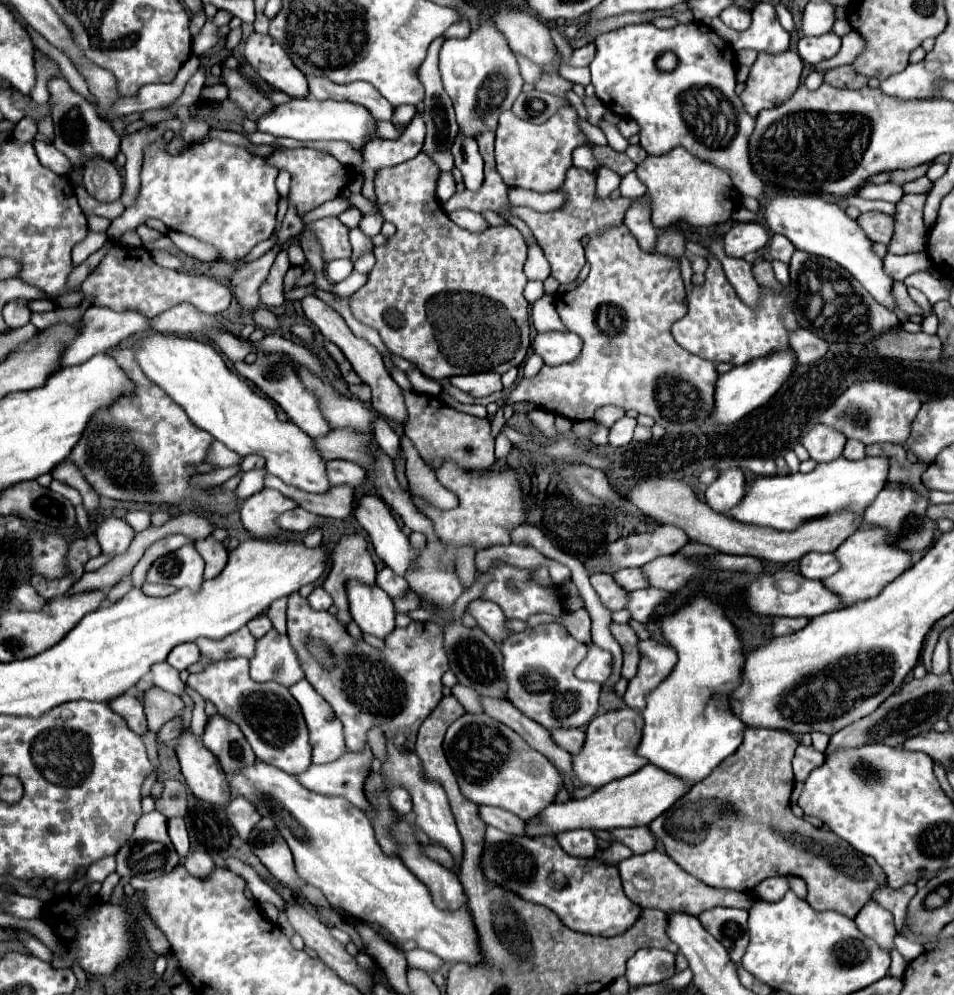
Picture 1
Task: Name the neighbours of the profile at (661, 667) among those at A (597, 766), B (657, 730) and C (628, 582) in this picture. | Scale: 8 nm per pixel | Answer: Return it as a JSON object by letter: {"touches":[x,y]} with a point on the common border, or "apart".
{"A":{"touches":[633,709]},"B":{"touches":[664,679]},"C":"apart"}

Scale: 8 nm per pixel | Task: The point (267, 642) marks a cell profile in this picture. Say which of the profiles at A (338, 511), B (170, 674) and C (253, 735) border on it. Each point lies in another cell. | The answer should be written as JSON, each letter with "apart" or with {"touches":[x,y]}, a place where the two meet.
{"A":"apart","B":"apart","C":{"touches":[264,681]}}

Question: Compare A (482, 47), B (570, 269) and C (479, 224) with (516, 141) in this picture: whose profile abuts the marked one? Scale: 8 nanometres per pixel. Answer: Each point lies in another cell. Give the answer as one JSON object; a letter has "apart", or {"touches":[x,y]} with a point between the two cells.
{"A":{"touches":[499,116]},"B":{"touches":[564,178]},"C":"apart"}

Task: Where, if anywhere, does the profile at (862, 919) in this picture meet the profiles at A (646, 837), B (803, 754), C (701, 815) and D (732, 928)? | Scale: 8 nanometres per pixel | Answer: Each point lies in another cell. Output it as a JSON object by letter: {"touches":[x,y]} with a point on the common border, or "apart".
{"A":"apart","B":"apart","C":{"touches":[862,907]},"D":"apart"}

